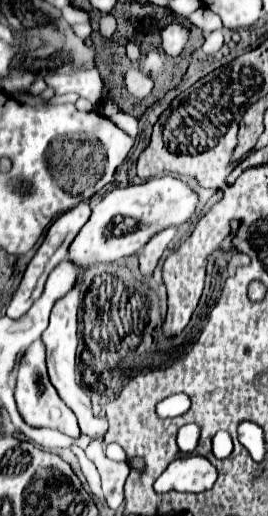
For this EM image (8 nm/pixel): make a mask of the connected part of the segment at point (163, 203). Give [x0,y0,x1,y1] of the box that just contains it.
[68,175,198,271]

